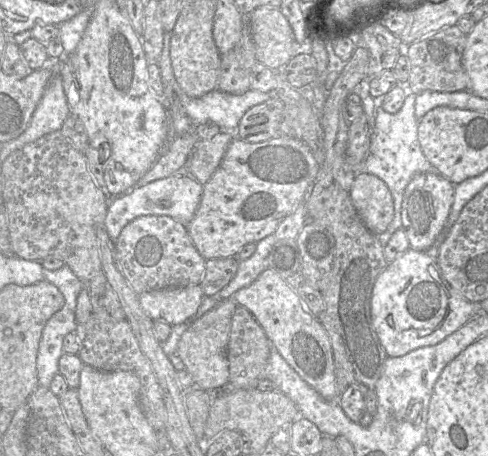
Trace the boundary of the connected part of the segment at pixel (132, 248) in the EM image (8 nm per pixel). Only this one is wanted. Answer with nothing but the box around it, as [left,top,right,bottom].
[115,215,206,294]

